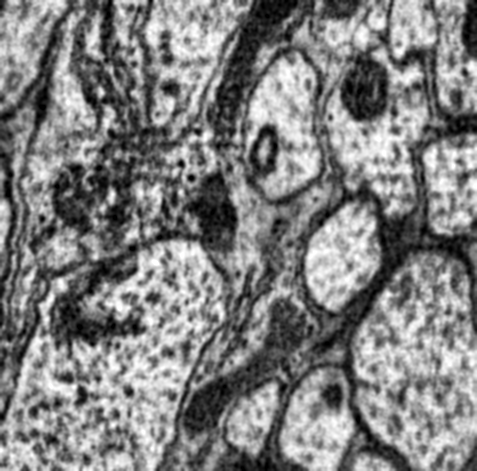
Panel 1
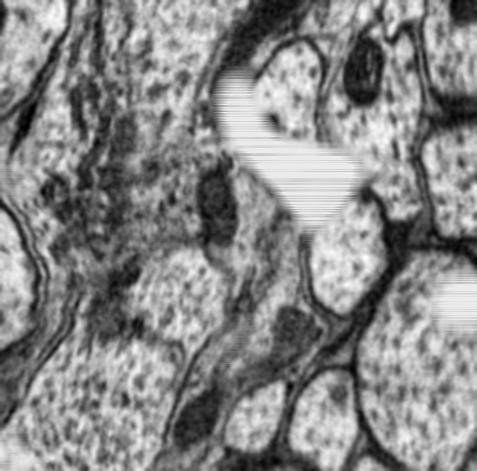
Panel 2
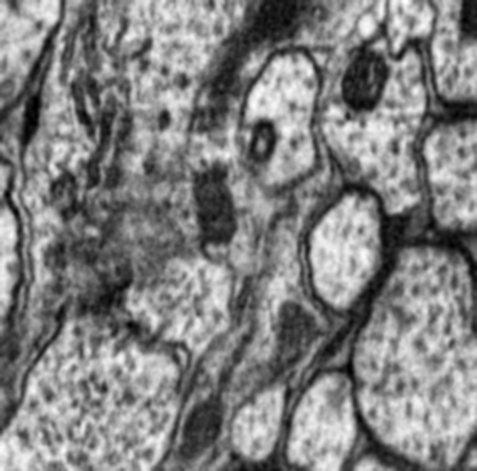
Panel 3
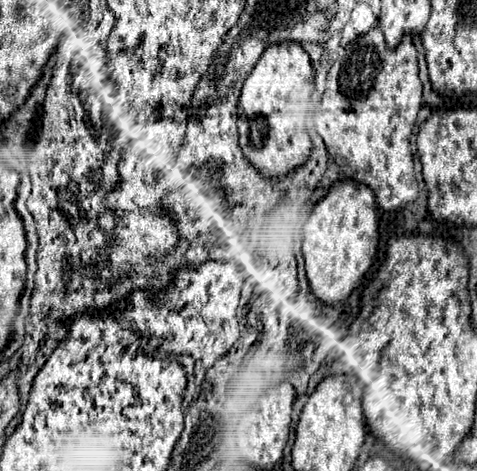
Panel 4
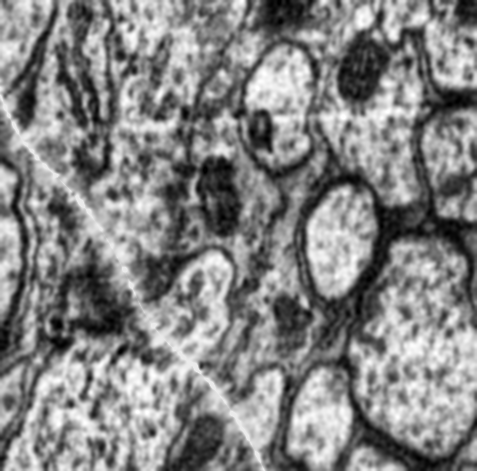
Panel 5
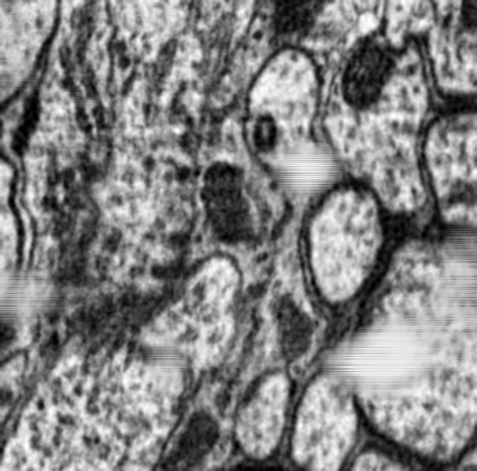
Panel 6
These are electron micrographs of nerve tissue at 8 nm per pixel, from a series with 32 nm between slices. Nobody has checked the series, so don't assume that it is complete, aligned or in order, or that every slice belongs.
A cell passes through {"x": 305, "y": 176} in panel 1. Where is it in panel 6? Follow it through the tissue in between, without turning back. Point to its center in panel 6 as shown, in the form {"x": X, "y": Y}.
{"x": 283, "y": 100}

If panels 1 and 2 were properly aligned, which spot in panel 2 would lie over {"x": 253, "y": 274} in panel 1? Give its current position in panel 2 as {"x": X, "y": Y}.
{"x": 252, "y": 276}

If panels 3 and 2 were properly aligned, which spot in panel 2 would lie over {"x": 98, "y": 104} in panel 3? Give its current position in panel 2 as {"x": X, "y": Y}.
{"x": 95, "y": 109}

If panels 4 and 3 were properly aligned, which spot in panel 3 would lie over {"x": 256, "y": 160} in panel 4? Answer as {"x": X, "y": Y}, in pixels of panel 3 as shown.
{"x": 262, "y": 167}

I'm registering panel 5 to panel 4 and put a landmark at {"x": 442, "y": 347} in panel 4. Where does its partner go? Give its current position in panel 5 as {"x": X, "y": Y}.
{"x": 444, "y": 348}

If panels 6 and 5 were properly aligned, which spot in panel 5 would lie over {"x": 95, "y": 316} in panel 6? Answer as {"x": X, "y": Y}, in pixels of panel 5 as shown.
{"x": 99, "y": 322}

